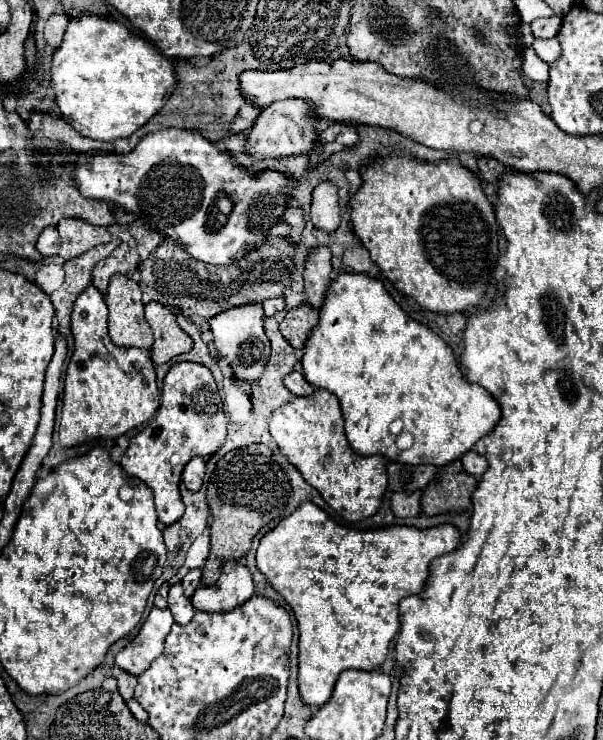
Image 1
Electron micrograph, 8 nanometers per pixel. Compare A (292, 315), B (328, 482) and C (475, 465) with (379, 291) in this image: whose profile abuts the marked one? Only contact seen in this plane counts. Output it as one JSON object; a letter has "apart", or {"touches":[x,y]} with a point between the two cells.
{"A":{"touches":[310,331]},"B":{"touches":[344,429]},"C":{"touches":[466,451]}}

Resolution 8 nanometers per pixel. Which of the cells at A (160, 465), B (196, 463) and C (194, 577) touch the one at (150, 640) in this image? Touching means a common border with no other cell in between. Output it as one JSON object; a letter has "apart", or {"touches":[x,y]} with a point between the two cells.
{"A":"apart","B":"apart","C":"apart"}

